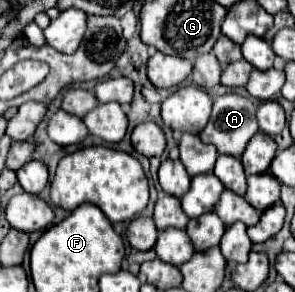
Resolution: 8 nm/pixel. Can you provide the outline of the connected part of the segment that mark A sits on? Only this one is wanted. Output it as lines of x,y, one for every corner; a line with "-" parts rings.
224,94
214,98
214,110
208,126
200,132
200,140
214,144
218,154
240,158
250,138
258,132
256,104
240,94

